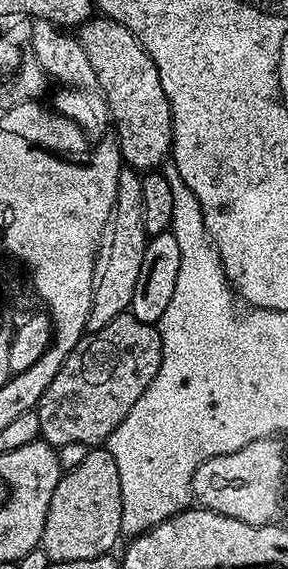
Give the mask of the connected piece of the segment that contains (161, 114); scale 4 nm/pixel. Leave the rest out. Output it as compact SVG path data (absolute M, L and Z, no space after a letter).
M92 16L90 21L78 26L77 36L85 55L89 55L89 63L93 63L98 92L101 91L107 96L105 109L111 115L113 132L119 140L119 153L124 162L136 171L158 170L171 155L171 108L169 99L165 99L165 90L161 88L161 75L157 75L153 59L149 59L138 39L112 17Z

